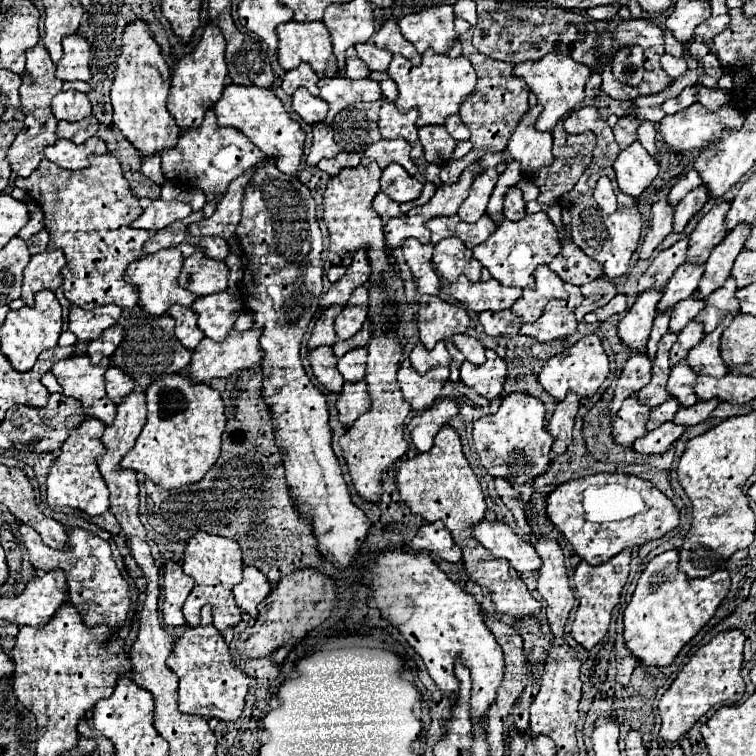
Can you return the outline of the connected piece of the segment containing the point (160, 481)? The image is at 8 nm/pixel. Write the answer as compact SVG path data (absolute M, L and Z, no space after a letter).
M174 374L150 384L146 390L148 422L142 428L134 448L122 458L122 468L142 472L164 490L200 482L220 456L222 432L226 426L220 392L194 384L190 378Z

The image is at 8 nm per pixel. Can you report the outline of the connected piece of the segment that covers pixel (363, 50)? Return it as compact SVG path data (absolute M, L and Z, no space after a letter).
M356 44L356 52L362 58L362 62L368 66L368 70L386 72L388 64L392 60L392 54L386 50L376 48L374 44Z

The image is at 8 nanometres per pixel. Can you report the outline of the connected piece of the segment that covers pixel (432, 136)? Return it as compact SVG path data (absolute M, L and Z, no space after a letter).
M422 126L418 128L418 138L424 146L426 162L436 166L444 166L456 148L456 140L446 132L444 126Z

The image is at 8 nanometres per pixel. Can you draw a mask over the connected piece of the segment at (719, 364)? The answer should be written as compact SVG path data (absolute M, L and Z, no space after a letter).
M728 314L722 320L722 324L718 324L718 328L710 336L704 336L702 342L690 350L686 364L696 374L708 374L708 376L714 376L714 378L722 378L728 372L724 362L722 362L722 356L720 356L720 336L722 336L724 328L728 328L732 318L734 316Z

